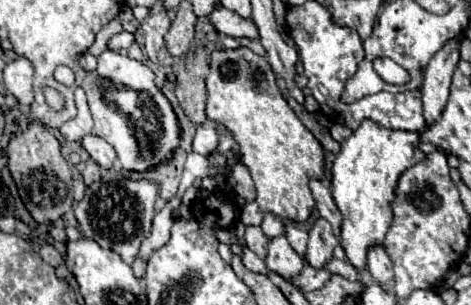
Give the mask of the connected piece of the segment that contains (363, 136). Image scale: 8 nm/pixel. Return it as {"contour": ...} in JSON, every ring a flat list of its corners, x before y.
{"contour":[[363,120,359,128,341,144,341,152,333,162,331,194,337,208,343,214,341,226,341,246,347,252,347,260,363,272,367,262,367,250,375,242,383,242,391,220,391,202,395,198,395,188,399,176,425,160,425,152,419,148,421,132,403,132,377,126,373,120]]}

